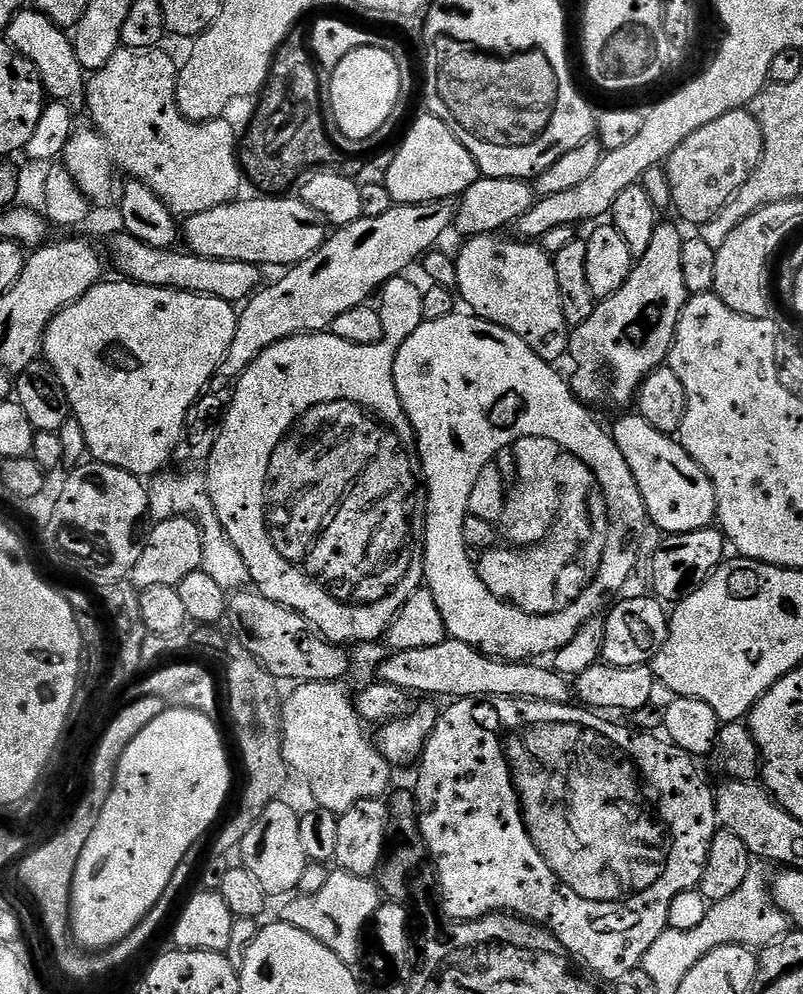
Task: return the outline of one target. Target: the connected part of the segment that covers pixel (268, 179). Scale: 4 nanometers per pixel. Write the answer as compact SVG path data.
M299 30L292 31L272 58L272 71L268 73L268 83L259 97L256 117L249 122L248 133L245 136L243 133L238 144L243 175L247 183L249 180L254 187L264 191L261 193L287 193L284 191L305 174L321 166L335 165L332 163L336 160L336 148L324 129L325 109L324 112L320 109L322 84L319 74L306 36Z

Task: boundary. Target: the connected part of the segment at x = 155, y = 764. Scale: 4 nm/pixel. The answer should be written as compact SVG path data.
M169 708L163 709L164 713L153 715L150 726L146 726L126 746L124 752L119 753L114 770L115 784L109 792L109 798L106 800L105 808L98 818L97 825L89 840L85 844L81 857L78 858L77 869L74 870L72 884L72 902L71 902L71 929L75 943L87 950L107 950L120 944L124 938L132 935L132 931L150 912L155 904L162 898L164 891L170 886L171 879L174 878L178 866L189 859L188 851L192 844L196 844L212 828L212 823L220 816L220 811L224 808L224 803L228 800L228 791L232 788L232 768L228 765L228 752L224 749L224 740L220 737L220 732L216 729L217 721L210 716L203 716L198 710L189 708Z

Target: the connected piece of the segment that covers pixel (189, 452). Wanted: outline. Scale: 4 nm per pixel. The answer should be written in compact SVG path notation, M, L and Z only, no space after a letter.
M455 199L435 200L425 204L396 204L386 214L378 214L378 218L361 216L358 222L347 224L344 228L336 228L325 239L324 245L310 258L306 258L300 264L291 265L288 272L281 280L276 280L272 285L261 287L259 291L248 297L246 303L239 309L234 330L234 342L230 342L230 350L226 350L226 358L218 366L216 375L204 390L203 396L196 401L196 407L192 409L184 439L178 442L175 463L192 464L188 466L207 465L210 454L214 450L214 442L218 442L220 427L224 424L224 416L228 413L228 405L232 403L232 393L236 391L236 382L240 375L270 346L282 342L291 336L299 336L309 332L327 332L331 329L334 318L346 314L346 310L354 310L354 306L369 303L372 295L379 293L384 285L394 277L407 273L412 263L419 261L424 253L433 251L440 240L440 235L447 228L451 229L456 223Z

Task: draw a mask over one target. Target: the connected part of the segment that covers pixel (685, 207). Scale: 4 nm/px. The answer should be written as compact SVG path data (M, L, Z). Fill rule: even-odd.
M748 110L722 114L722 118L690 134L666 161L668 188L672 191L672 204L677 214L695 226L717 219L740 187L754 175L763 153L762 126Z

